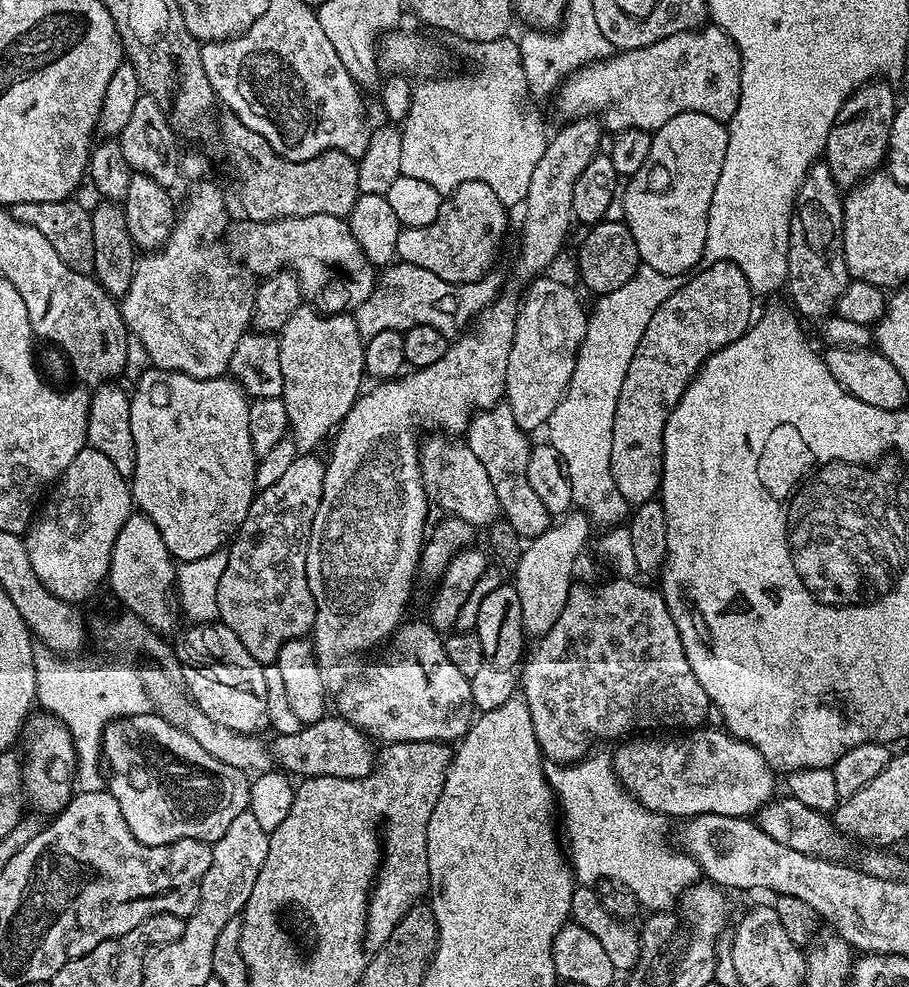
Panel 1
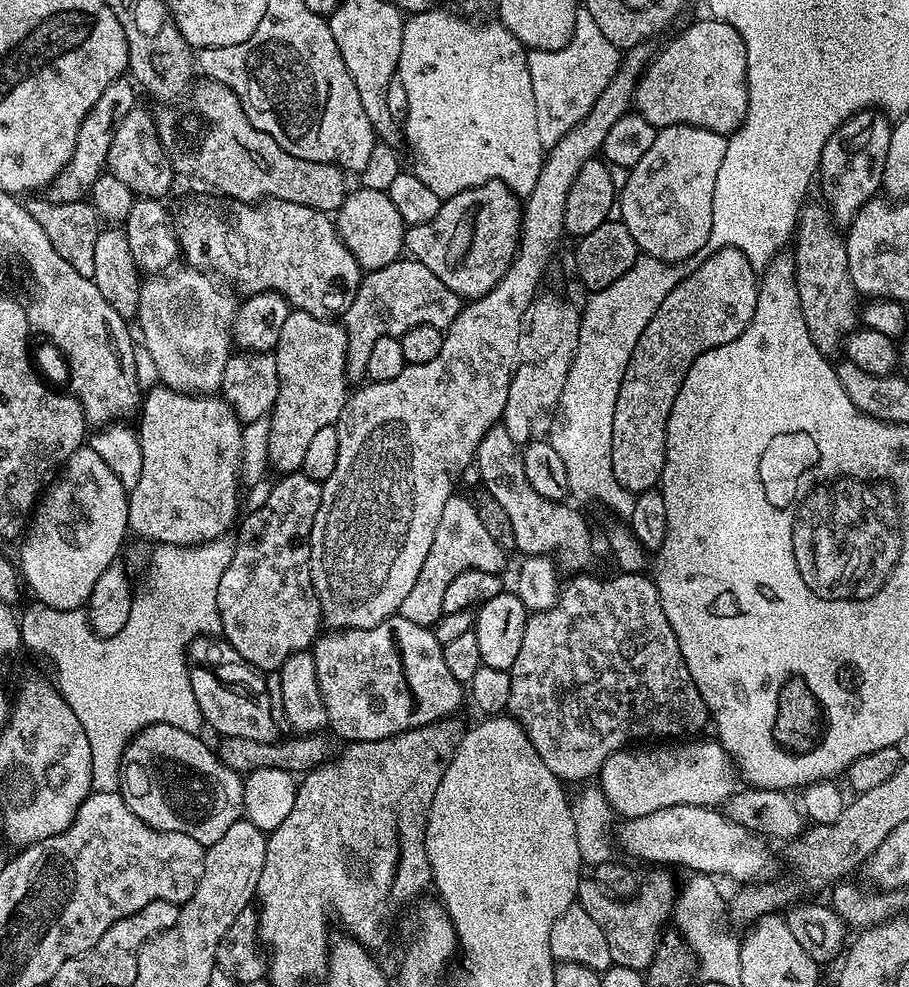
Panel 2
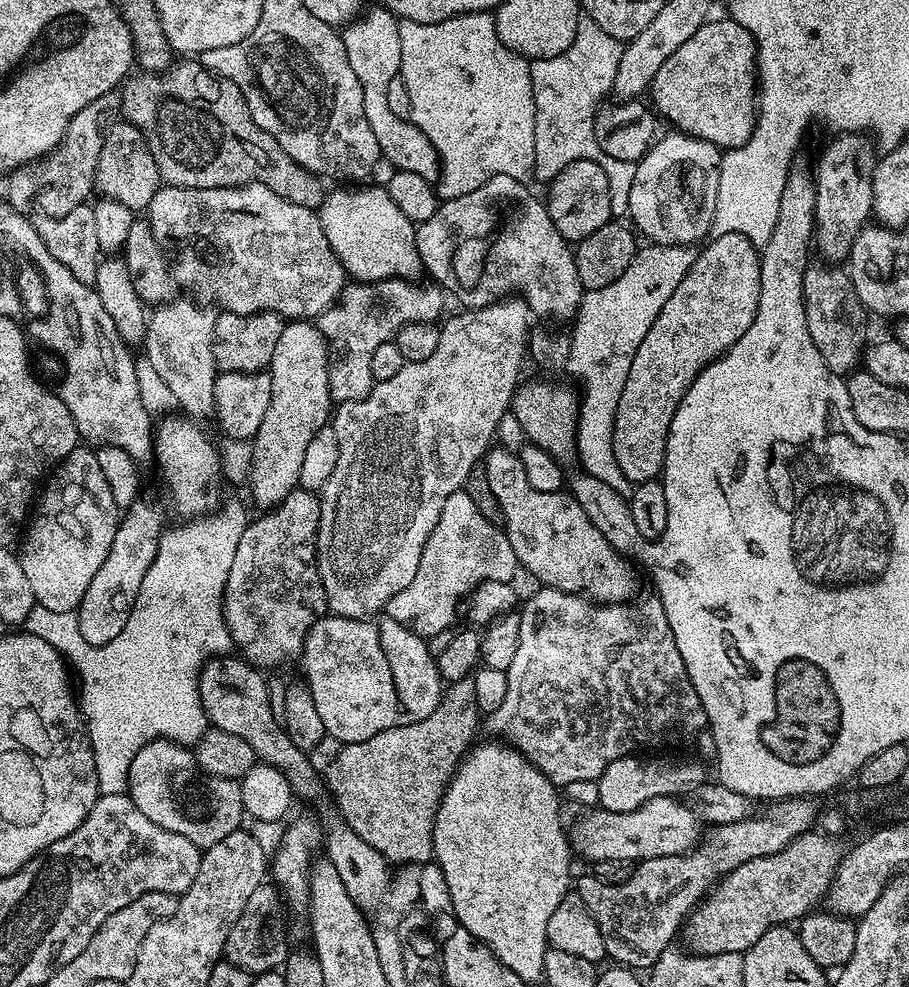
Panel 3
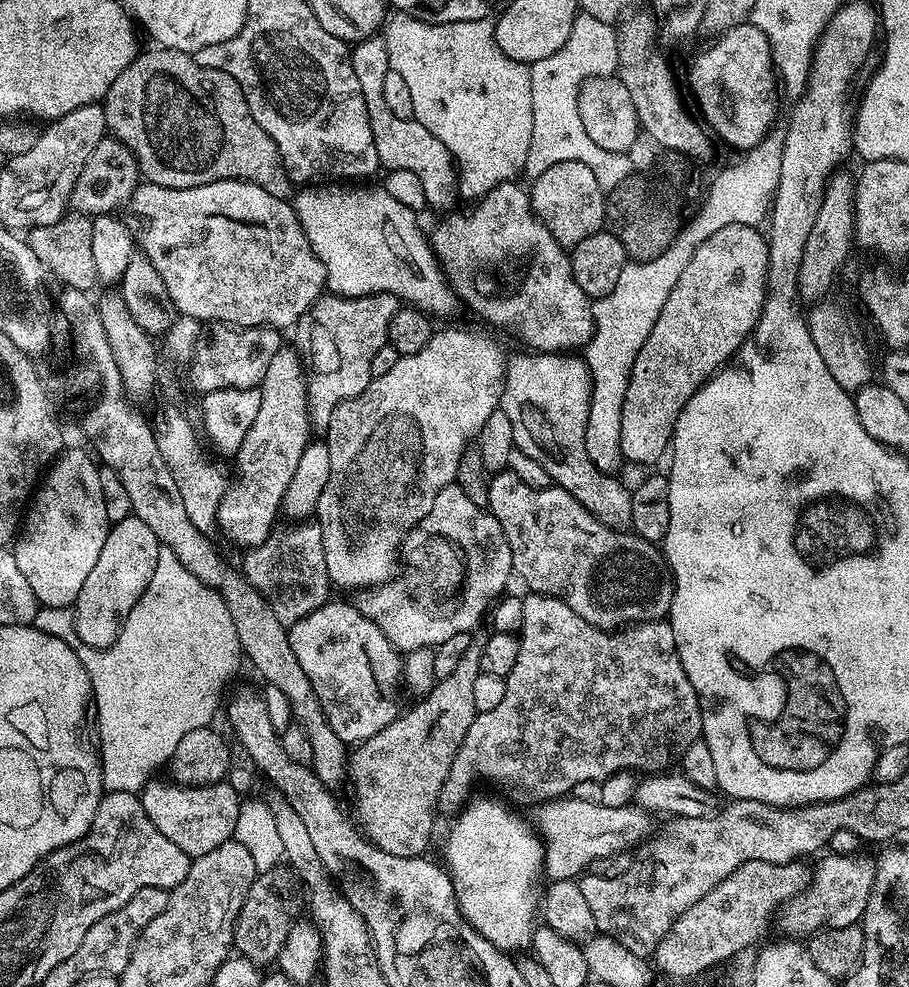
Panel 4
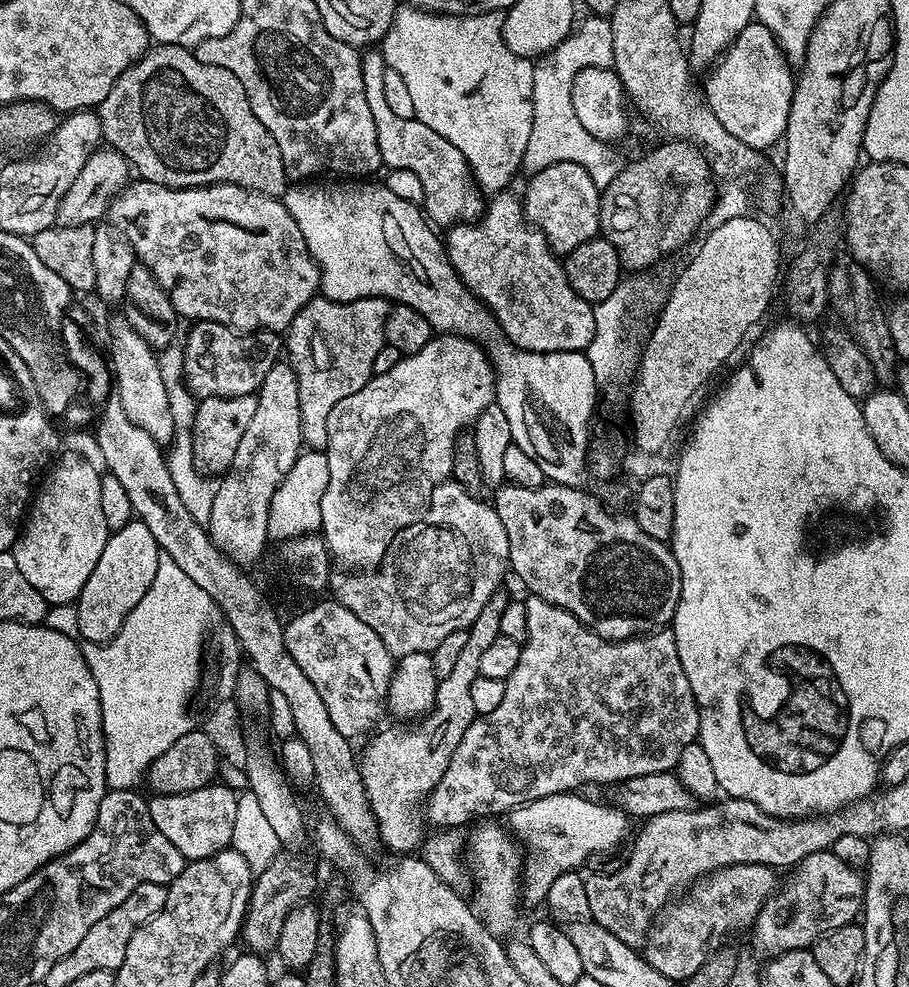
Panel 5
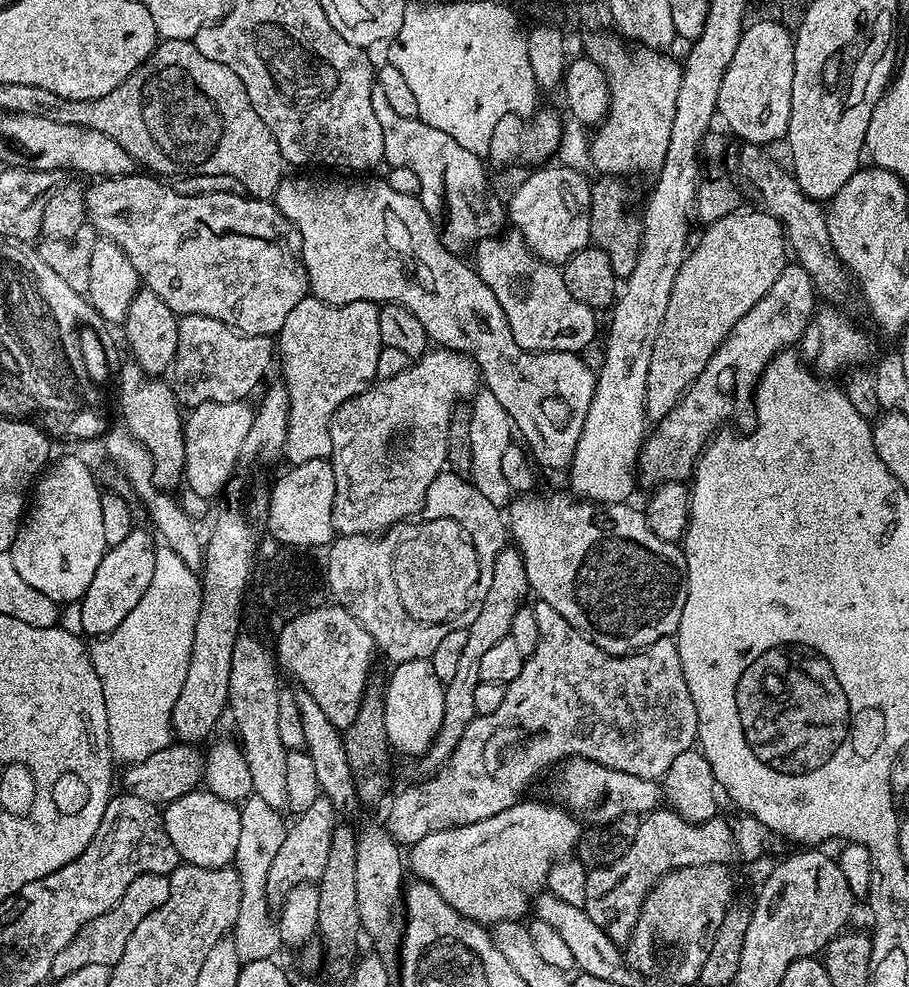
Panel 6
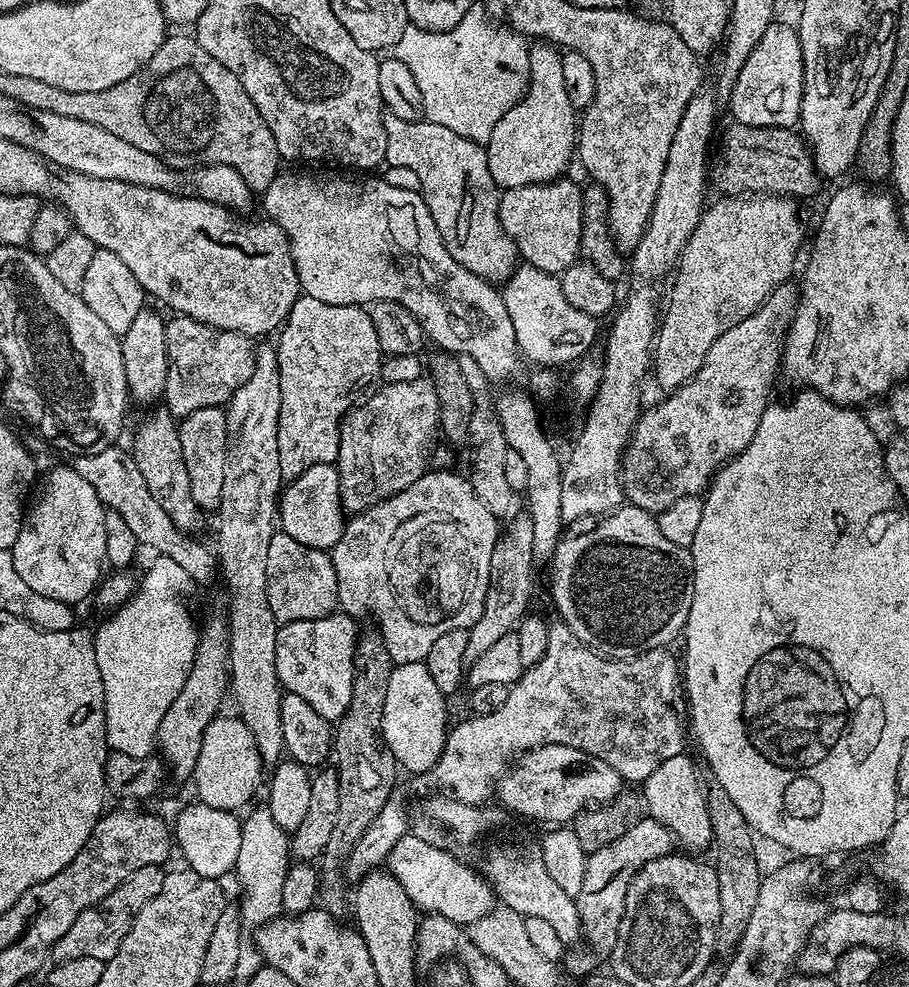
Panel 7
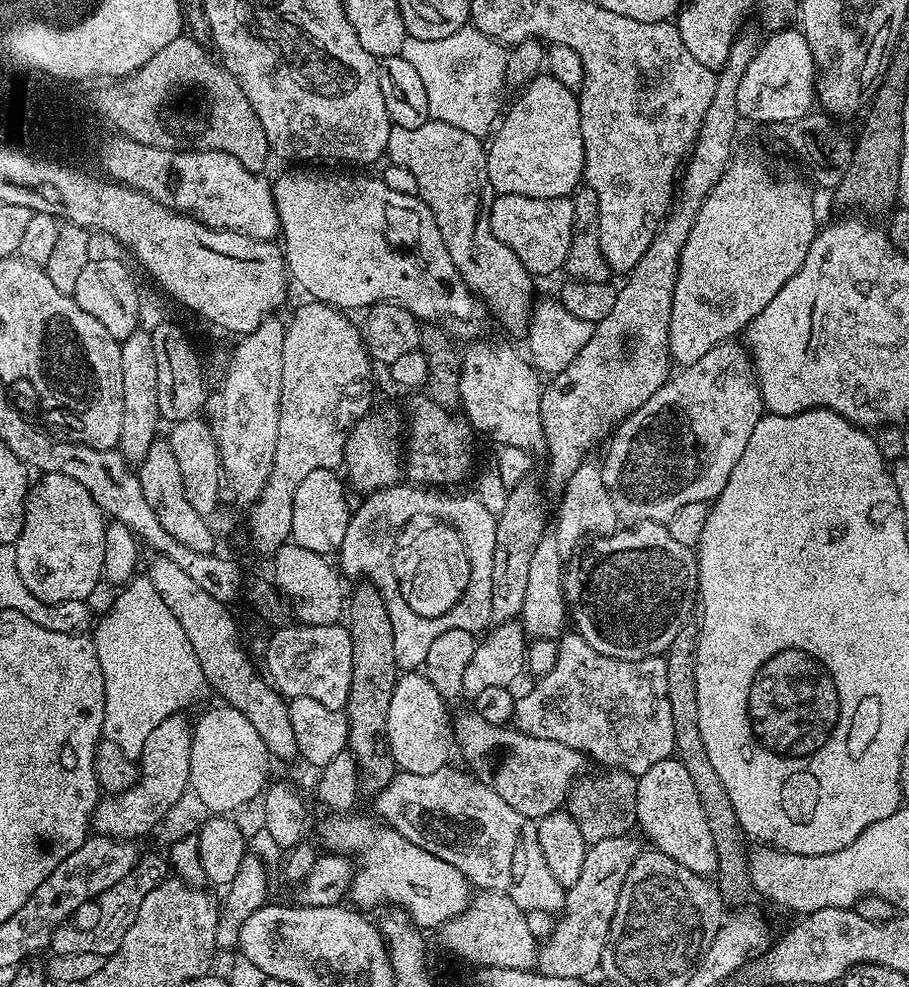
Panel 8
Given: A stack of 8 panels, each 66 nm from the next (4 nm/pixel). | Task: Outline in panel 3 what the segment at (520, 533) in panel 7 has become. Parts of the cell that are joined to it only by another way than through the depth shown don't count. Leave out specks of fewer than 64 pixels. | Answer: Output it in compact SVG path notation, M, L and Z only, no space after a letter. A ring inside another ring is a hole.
M467 678L448 684L438 706L434 706L434 712L422 718L422 722L382 730L382 734L374 734L374 738L366 738L366 742L343 745L339 749L341 752L328 764L328 780L326 776L326 788L336 799L339 819L352 828L362 842L374 846L378 854L385 856L389 865L429 863L433 859L432 831L440 799L444 797L444 790L452 780L456 767L473 743L472 735L479 720L481 723L482 713L474 698L474 682Z

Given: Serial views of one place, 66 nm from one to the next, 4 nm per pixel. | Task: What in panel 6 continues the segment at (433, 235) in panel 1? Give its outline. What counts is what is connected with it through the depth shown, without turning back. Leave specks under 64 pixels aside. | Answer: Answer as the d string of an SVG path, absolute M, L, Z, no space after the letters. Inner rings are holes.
M509 231L499 238L483 240L475 245L476 260L474 267L476 272L494 290L494 298L502 306L506 314L506 322L510 322L510 334L514 334L514 342L518 342L520 348L525 348L528 352L574 352L583 353L584 347L596 336L596 316L597 313L590 306L578 302L570 290L566 290L564 273L555 264L547 264L544 260L539 260L533 252L526 246L526 242L516 231Z

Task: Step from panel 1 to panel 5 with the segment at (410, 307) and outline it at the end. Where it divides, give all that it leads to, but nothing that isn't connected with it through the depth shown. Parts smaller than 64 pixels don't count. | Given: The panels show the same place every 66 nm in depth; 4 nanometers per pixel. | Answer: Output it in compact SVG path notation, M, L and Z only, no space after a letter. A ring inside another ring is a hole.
M317 294L310 302L306 302L306 306L302 306L294 322L286 329L286 360L291 364L298 378L298 402L302 410L302 438L309 449L324 449L326 421L330 419L330 410L334 410L334 406L338 406L342 398L350 398L350 394L358 394L358 390L362 390L362 386L366 386L366 382L372 379L374 358L378 350L382 350L385 345L384 331L389 307L389 301L383 296L371 296L344 304L342 301L328 300L323 294Z

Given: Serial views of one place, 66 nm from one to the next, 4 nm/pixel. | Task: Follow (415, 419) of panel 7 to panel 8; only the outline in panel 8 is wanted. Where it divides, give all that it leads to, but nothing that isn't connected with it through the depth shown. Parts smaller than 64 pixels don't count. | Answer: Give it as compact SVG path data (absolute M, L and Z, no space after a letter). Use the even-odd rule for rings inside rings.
M380 408L357 420L348 434L343 467L348 468L346 480L354 484L360 494L390 488L402 476L402 453L406 447L402 439L402 416L392 408Z

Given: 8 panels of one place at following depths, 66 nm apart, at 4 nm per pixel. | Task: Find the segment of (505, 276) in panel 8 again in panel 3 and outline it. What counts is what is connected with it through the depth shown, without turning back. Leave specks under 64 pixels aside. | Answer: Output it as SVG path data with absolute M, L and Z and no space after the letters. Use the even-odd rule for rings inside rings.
M383 6L370 8L361 11L342 32L346 58L350 58L350 66L362 86L362 107L366 110L366 122L370 122L370 130L378 141L381 157L385 161L389 160L393 169L410 170L410 174L422 174L422 178L435 181L440 175L440 156L434 150L430 138L426 138L426 134L422 134L422 130L418 130L411 119L403 120L398 118L398 114L390 114L390 78L400 75L402 62L400 20Z

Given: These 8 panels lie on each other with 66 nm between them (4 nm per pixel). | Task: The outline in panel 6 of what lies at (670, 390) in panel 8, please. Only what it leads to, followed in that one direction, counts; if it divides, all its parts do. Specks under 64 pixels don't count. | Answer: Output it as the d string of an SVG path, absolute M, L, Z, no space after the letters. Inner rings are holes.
M797 262L785 263L782 274L778 274L778 279L774 281L774 286L770 286L770 290L766 290L766 294L762 294L762 302L756 302L741 318L738 326L734 326L734 330L730 330L730 334L720 343L718 350L712 353L710 362L706 362L706 370L702 370L702 374L698 374L698 378L689 386L683 398L676 403L674 410L670 410L670 414L666 414L666 418L655 421L653 428L656 429L653 432L651 429L647 433L644 445L640 448L639 483L659 486L687 481L696 471L696 462L708 447L709 440L727 425L724 424L727 420L737 420L744 427L741 429L751 429L754 424L756 386L760 383L766 366L782 349L788 350L799 345L804 338L806 326L817 311L818 295L810 274Z

